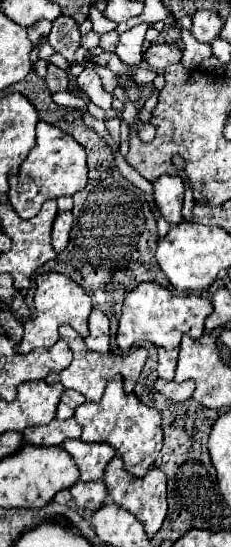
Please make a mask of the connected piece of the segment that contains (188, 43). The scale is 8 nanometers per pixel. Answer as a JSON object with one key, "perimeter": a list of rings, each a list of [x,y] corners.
{"perimeter":[[[183,31],[181,37],[183,37],[183,45],[185,45],[183,53],[187,55],[187,57],[183,55],[183,59],[181,59],[181,63],[183,63],[185,67],[197,69],[201,63],[205,63],[205,61],[213,55],[213,53],[211,53],[211,45],[209,45],[209,43],[199,43],[189,31]]]}

